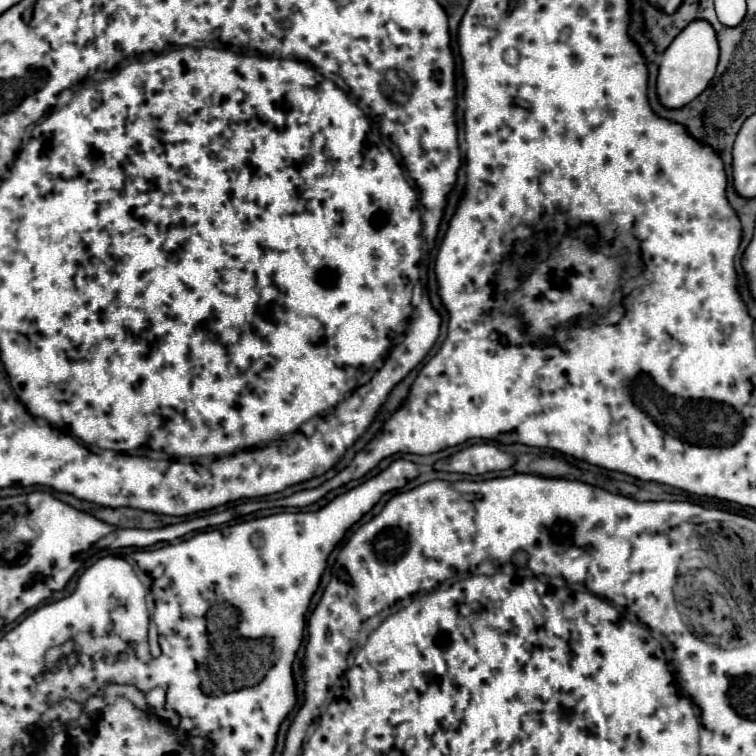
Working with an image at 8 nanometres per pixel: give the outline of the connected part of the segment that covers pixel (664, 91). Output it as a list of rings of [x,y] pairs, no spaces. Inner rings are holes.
[[[694,20],[666,48],[660,62],[656,94],[664,108],[684,108],[702,94],[714,76],[718,64],[718,40],[714,28],[706,20]]]

